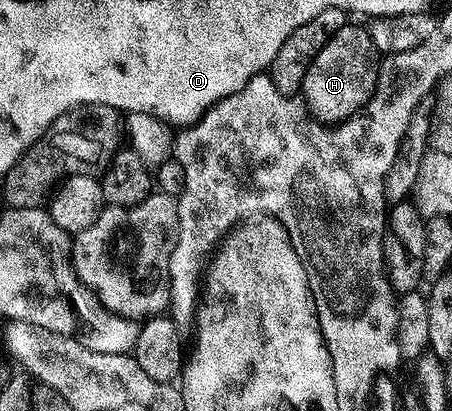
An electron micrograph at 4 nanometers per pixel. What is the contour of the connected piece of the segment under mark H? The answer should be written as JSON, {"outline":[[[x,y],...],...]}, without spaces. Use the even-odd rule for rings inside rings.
{"outline":[[[347,24],[340,28],[340,32],[320,48],[304,76],[300,98],[309,117],[317,123],[337,124],[358,113],[374,95],[379,61],[378,49],[372,44],[372,36],[365,25]]]}

